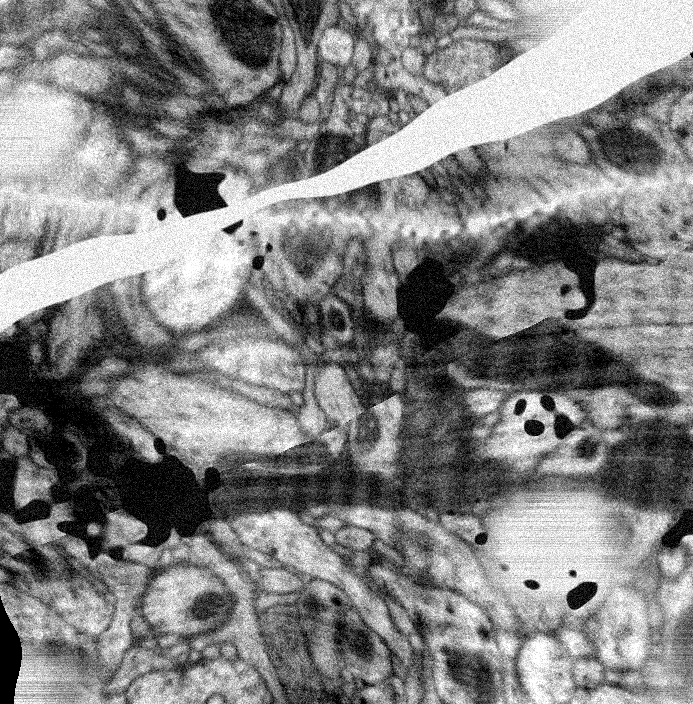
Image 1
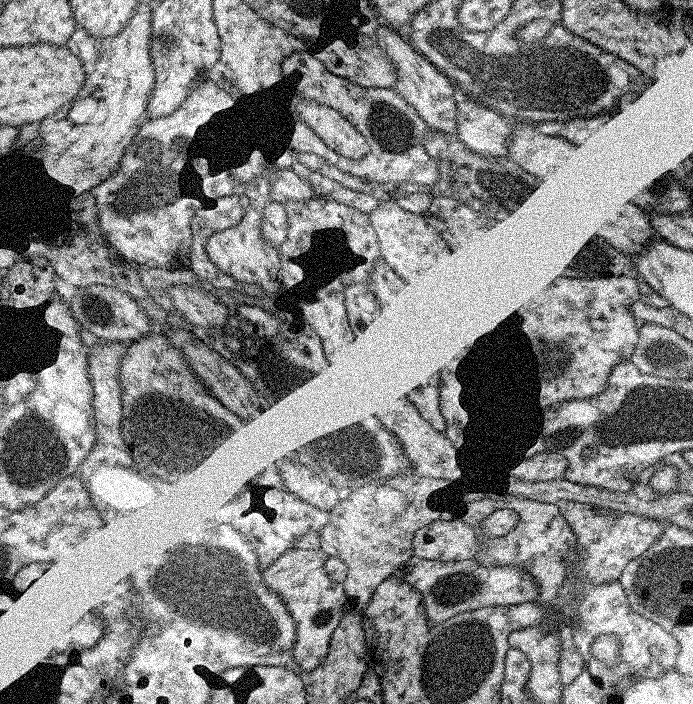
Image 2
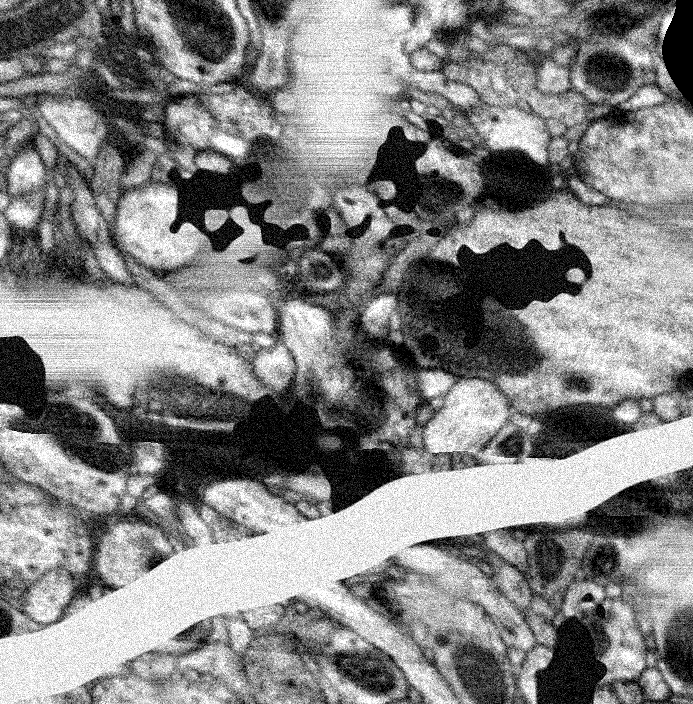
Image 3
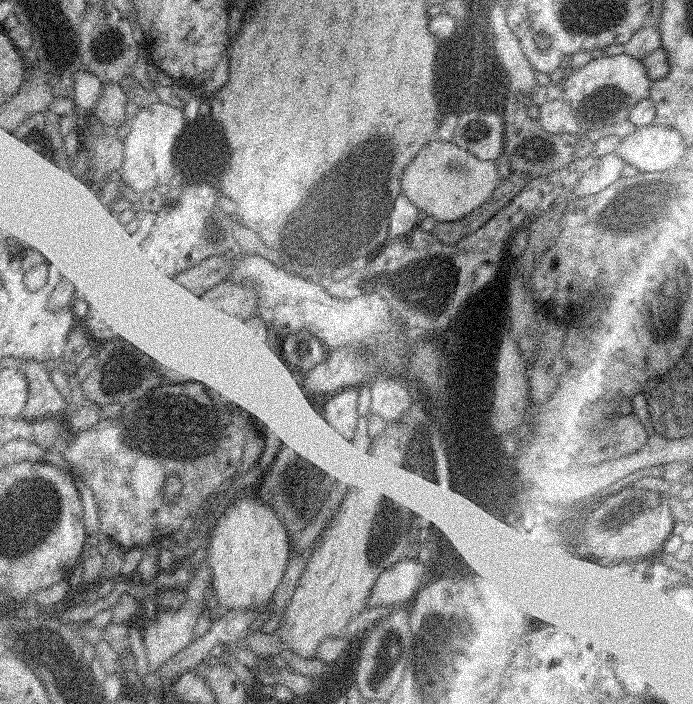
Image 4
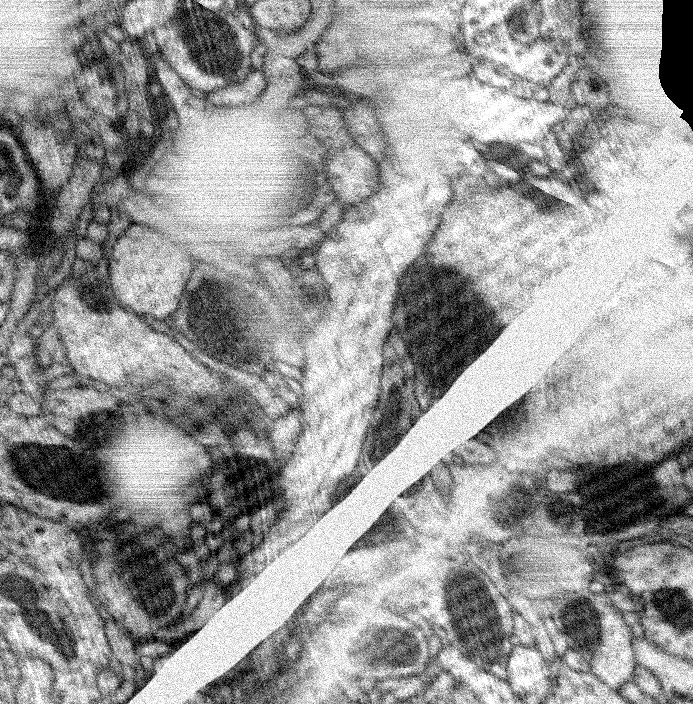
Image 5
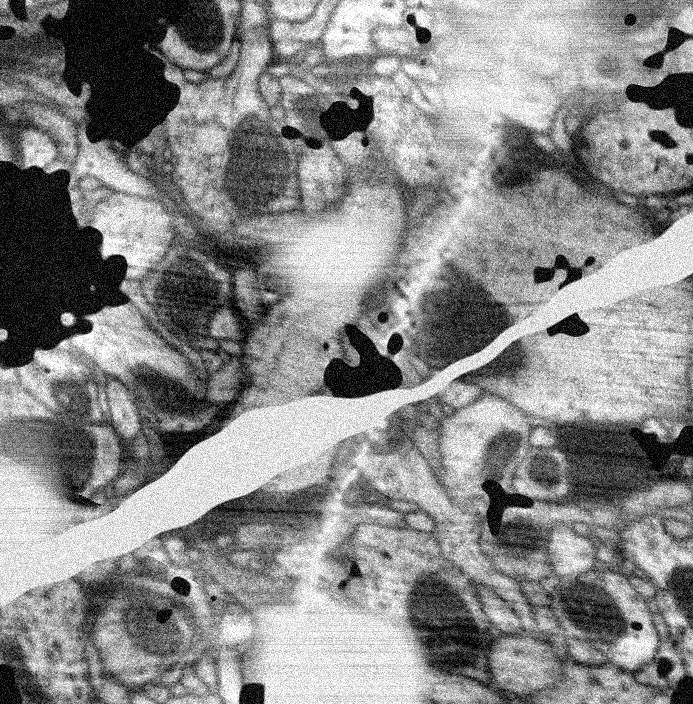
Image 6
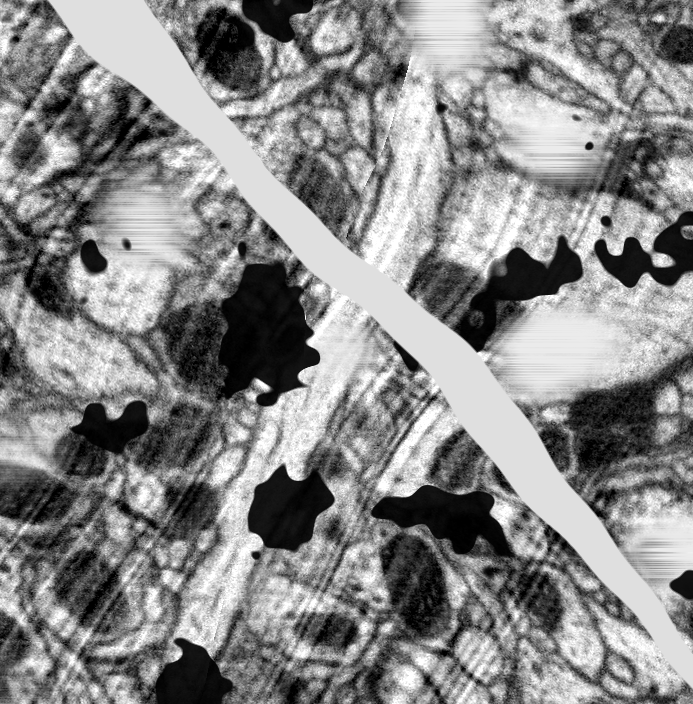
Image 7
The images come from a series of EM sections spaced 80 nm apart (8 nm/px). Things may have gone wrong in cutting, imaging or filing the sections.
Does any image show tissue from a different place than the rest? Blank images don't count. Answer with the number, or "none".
2

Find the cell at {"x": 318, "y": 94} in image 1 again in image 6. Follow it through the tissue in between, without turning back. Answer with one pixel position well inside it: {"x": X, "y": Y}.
{"x": 289, "y": 39}

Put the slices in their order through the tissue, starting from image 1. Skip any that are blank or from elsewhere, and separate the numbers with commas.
1, 3, 4, 6, 5, 7

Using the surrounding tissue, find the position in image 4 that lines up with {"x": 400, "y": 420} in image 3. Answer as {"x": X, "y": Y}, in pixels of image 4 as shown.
{"x": 437, "y": 242}

